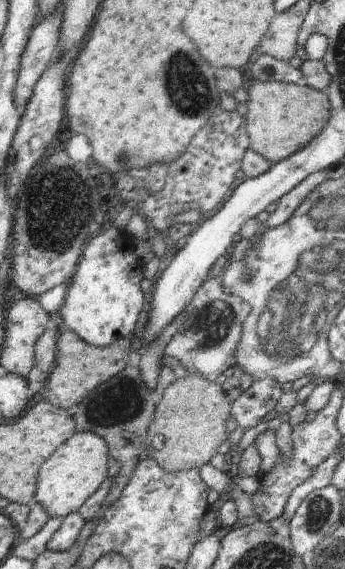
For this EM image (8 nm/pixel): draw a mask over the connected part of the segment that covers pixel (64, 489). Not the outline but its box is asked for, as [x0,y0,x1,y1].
[33,432,109,518]

